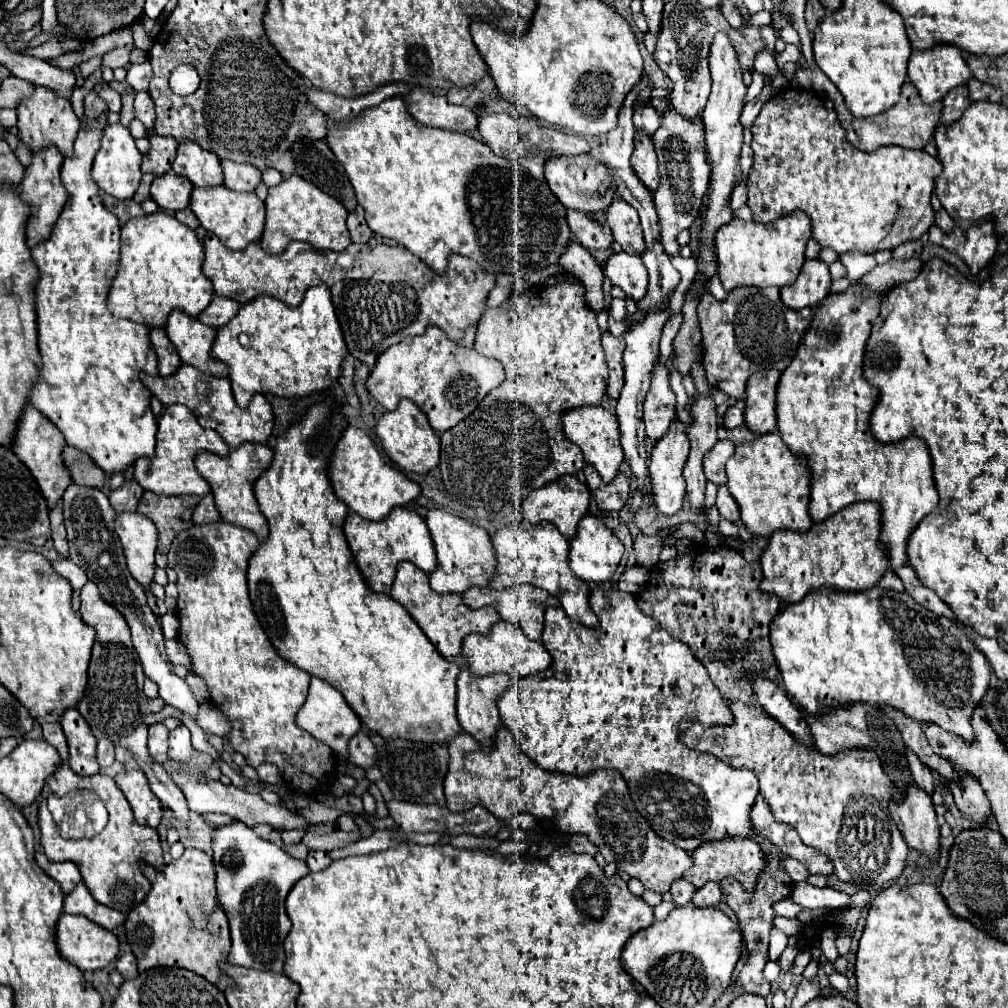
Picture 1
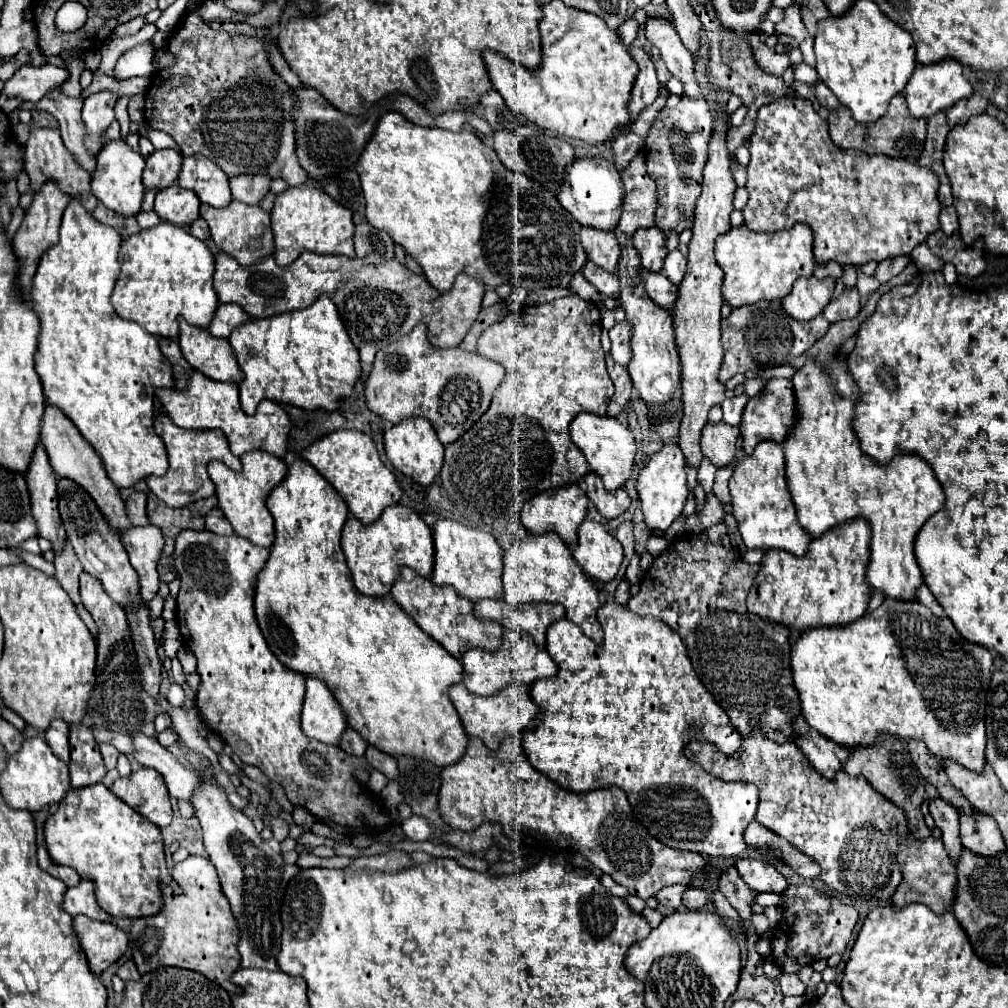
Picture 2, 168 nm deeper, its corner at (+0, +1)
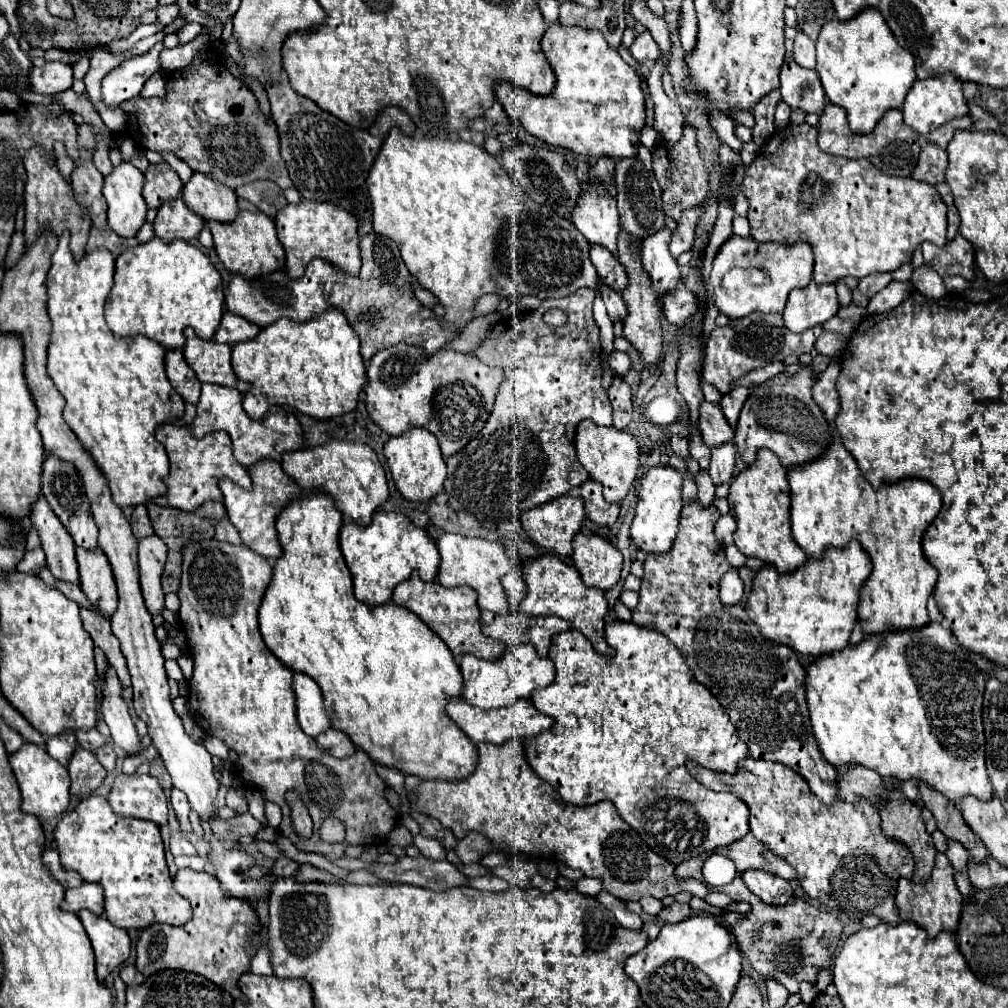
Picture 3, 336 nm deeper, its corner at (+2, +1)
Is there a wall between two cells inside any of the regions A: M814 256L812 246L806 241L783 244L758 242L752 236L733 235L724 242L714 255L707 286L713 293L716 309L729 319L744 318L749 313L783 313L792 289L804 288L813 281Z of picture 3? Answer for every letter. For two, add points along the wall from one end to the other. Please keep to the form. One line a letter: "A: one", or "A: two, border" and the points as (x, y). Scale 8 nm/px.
A: one

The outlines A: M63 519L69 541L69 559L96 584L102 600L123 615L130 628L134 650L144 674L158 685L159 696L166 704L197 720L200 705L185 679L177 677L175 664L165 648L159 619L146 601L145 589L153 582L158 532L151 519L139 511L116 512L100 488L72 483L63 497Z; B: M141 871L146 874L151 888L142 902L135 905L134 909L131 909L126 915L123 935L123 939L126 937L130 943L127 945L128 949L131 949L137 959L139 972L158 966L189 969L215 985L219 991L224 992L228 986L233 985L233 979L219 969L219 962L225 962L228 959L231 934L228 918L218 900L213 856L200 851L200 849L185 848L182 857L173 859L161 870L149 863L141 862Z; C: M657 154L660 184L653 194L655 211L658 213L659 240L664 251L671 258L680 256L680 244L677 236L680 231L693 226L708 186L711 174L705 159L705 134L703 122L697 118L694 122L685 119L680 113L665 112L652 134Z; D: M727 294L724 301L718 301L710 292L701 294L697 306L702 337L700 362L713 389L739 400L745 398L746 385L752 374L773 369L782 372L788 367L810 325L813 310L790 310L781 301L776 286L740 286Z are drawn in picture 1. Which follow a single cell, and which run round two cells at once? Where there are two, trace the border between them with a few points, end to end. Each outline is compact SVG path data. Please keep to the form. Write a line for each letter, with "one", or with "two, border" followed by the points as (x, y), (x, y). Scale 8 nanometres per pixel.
A: two, border (117, 512), (114, 516), (113, 530), (119, 539), (129, 572), (145, 588)
B: one
C: one
D: one

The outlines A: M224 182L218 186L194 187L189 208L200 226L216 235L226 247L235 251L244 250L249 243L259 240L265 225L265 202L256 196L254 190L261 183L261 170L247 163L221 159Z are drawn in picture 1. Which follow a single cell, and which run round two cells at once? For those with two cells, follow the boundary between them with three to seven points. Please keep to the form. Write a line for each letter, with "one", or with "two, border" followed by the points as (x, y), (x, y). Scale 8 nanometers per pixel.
A: two, border (222, 184), (235, 191), (253, 192)

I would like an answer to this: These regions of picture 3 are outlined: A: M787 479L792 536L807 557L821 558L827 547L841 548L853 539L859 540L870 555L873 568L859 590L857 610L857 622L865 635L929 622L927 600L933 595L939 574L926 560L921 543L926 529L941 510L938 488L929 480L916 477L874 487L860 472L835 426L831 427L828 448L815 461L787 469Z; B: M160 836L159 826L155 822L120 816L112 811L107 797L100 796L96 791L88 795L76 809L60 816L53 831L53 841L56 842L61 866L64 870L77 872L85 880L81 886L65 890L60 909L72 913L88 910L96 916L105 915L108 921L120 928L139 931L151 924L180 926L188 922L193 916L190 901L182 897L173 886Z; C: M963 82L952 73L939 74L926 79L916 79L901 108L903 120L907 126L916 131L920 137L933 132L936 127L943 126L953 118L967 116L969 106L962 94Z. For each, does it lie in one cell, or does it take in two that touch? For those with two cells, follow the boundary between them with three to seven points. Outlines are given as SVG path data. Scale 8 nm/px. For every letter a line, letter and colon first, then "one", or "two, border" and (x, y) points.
A: one
B: two, border (85, 881), (95, 882), (103, 890), (103, 914)
C: one

